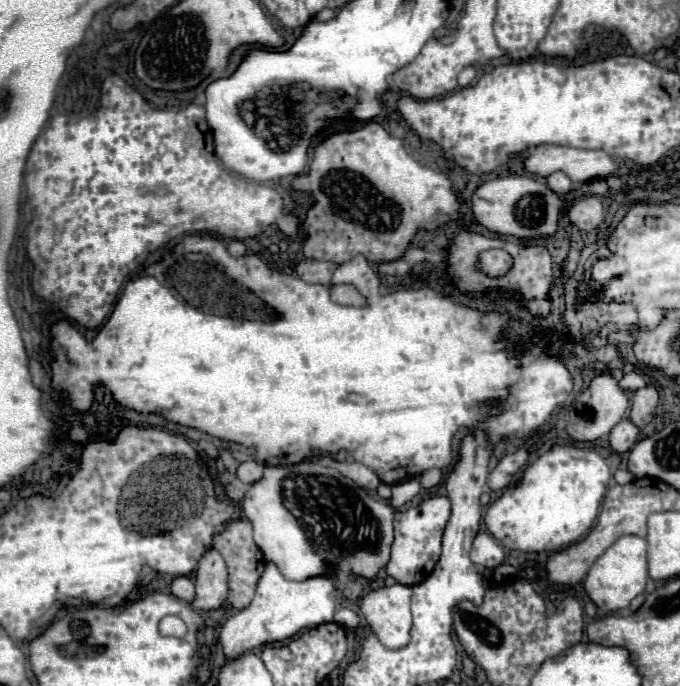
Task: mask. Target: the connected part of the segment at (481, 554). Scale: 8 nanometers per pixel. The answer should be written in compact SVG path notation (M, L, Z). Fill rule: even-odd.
M479 532L475 536L473 548L471 548L471 560L479 566L497 568L497 566L503 564L505 554L503 554L499 542L489 532Z

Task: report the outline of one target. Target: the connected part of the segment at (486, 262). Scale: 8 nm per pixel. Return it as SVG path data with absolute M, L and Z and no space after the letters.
M485 250L477 260L477 268L491 278L505 276L511 270L511 264L513 260L505 250Z

